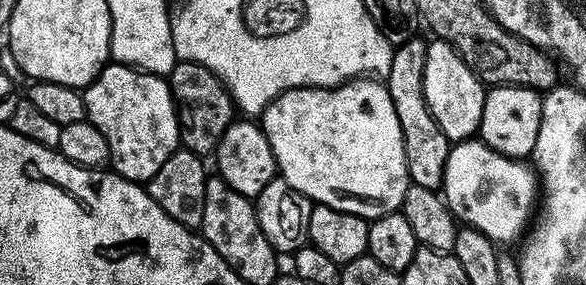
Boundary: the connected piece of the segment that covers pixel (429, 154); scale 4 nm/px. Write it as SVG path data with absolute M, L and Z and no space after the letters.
M412 38L407 40L407 44L394 49L390 71L383 77L383 81L391 96L391 104L395 104L395 116L399 116L410 183L419 188L440 191L445 184L451 143L443 128L439 128L435 116L431 116L431 108L427 108L427 96L423 96L423 64L427 64L427 42L423 38Z

